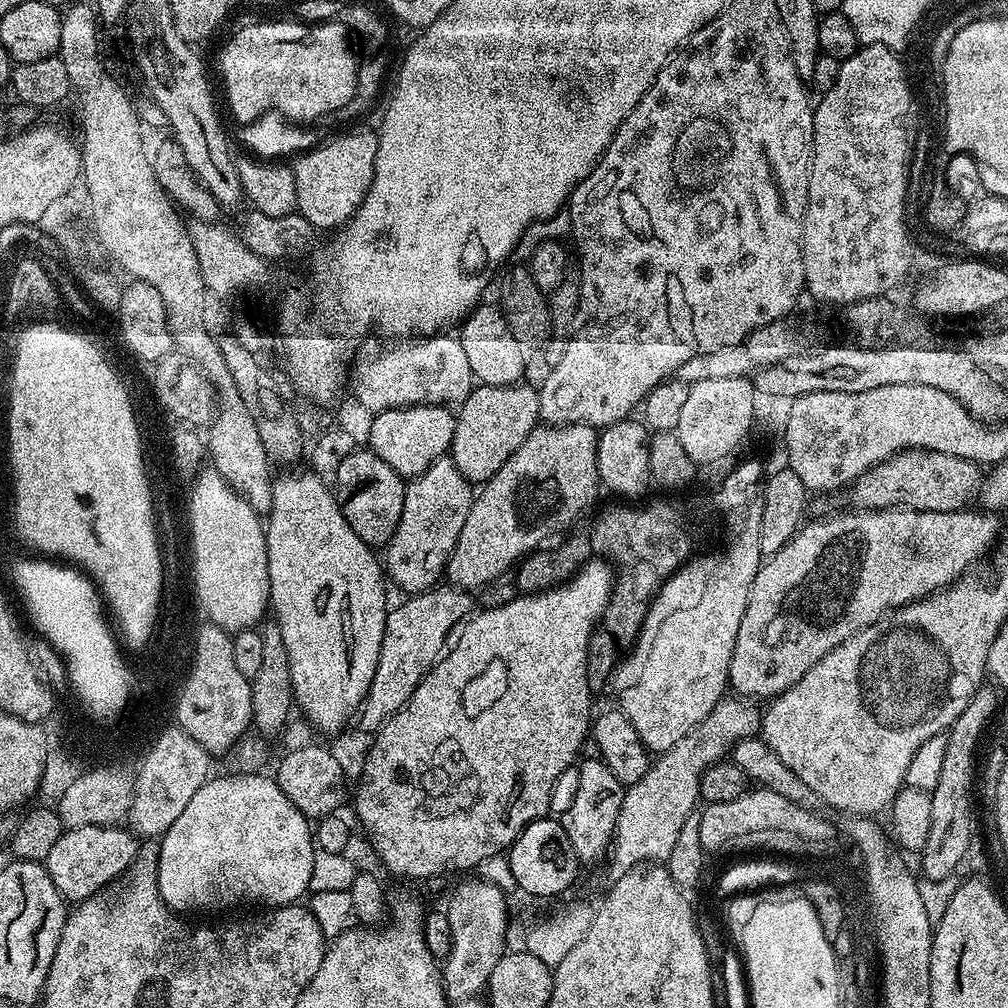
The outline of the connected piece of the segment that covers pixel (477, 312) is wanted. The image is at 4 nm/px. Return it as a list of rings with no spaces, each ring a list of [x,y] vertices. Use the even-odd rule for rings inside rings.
[[[481,303],[468,313],[458,328],[458,339],[462,350],[466,350],[466,358],[470,362],[473,377],[480,384],[490,386],[510,386],[519,384],[525,379],[524,367],[528,360],[524,357],[526,346],[510,330],[506,318],[495,303]]]

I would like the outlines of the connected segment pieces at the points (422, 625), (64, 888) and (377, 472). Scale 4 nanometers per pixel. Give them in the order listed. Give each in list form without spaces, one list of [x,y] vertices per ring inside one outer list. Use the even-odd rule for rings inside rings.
[[[437,586],[429,588],[427,592],[409,595],[397,608],[395,605],[389,611],[378,654],[378,670],[374,674],[374,682],[370,682],[368,697],[358,709],[359,727],[363,731],[375,733],[385,720],[390,719],[408,701],[410,694],[414,694],[422,677],[440,659],[458,625],[469,619],[473,608],[468,596],[471,595],[467,591],[458,588]]]
[[[124,826],[69,828],[50,850],[46,867],[54,886],[65,901],[89,900],[91,896],[103,893],[128,871],[141,851],[139,843],[141,841]]]
[[[355,450],[342,458],[334,483],[334,495],[346,522],[350,522],[350,530],[354,530],[354,534],[358,534],[358,538],[362,538],[369,548],[380,550],[392,541],[394,530],[398,530],[406,480],[390,470],[390,466],[386,466],[378,454],[371,450],[363,451]]]

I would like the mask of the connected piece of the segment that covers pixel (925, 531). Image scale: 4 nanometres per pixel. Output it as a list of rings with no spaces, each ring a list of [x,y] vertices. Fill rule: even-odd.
[[[901,506],[855,511],[805,523],[791,542],[761,563],[754,586],[750,586],[746,614],[742,614],[730,662],[728,682],[737,697],[768,702],[781,696],[846,638],[877,624],[903,604],[912,604],[955,584],[975,560],[993,551],[1001,535],[1001,517],[987,510],[915,512]]]

